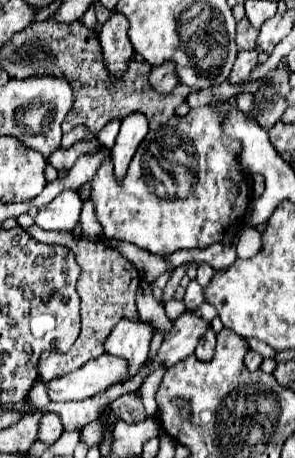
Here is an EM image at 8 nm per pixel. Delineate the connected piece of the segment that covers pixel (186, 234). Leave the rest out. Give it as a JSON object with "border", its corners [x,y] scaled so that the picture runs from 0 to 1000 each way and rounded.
{"border":[[[675,234],[675,238],[647,238],[627,255],[586,255],[586,264],[573,273],[593,273],[607,286],[634,290],[634,299],[654,308],[668,343],[675,343],[675,382],[668,382],[668,400],[647,413],[647,421],[627,434],[607,430],[539,430],[519,413],[519,404],[492,395],[485,382],[485,365],[478,365],[478,347],[471,338],[447,347],[431,382],[417,386],[417,395],[403,400],[390,391],[390,373],[376,360],[376,338],[363,338],[342,356],[342,365],[322,373],[315,391],[308,391],[308,434],[322,443],[322,469],[329,483],[349,491],[349,509],[363,522],[390,522],[390,526],[437,526],[492,548],[512,548],[525,557],[559,557],[600,544],[695,544],[715,531],[736,531],[756,522],[769,496],[831,469],[837,452],[844,452],[844,400],[837,386],[824,382],[803,338],[817,330],[810,308],[769,299],[749,286],[749,242],[722,242],[715,234]]]}

